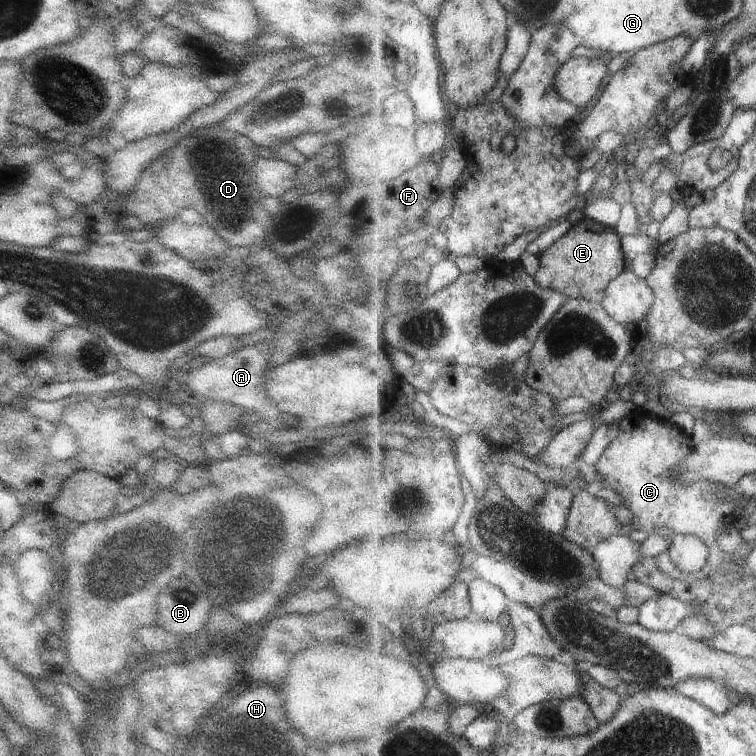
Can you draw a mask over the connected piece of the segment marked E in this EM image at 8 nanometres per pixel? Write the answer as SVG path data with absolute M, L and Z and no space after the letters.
M583 216L560 239L539 254L539 268L534 279L546 289L553 289L567 297L584 298L601 303L613 279L627 270L622 249L622 237L615 227Z

